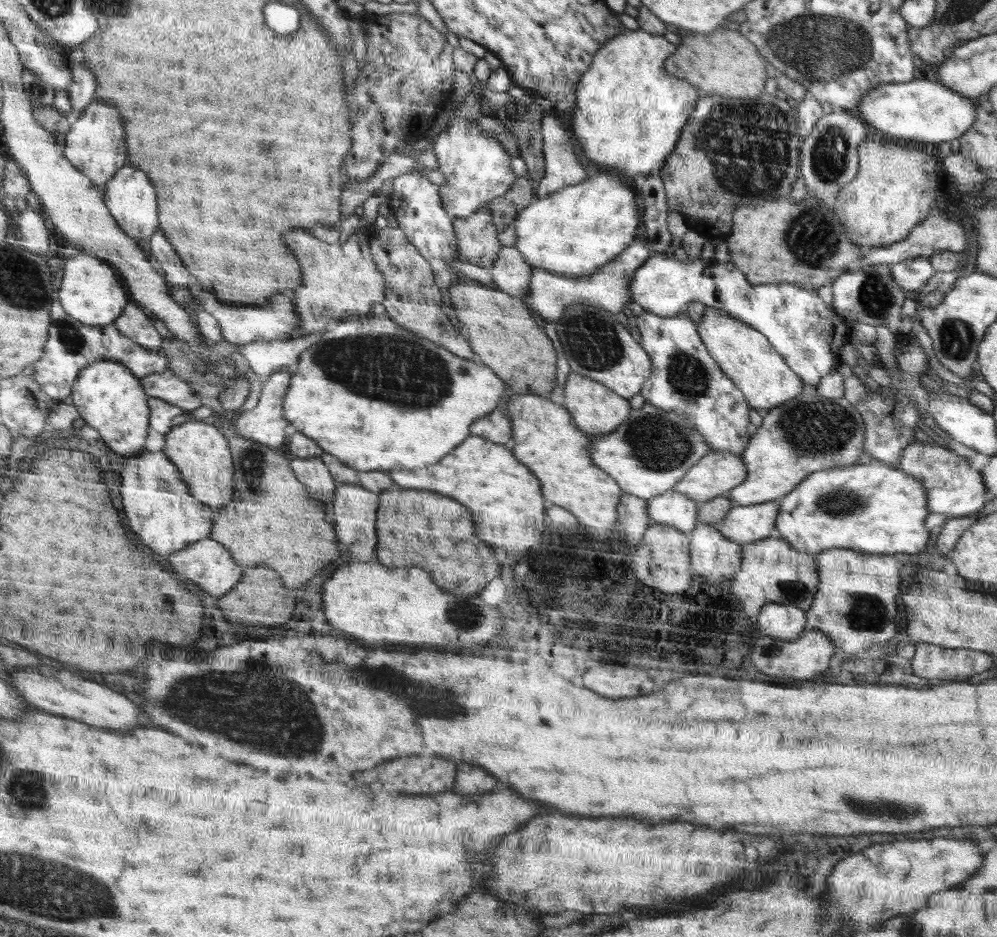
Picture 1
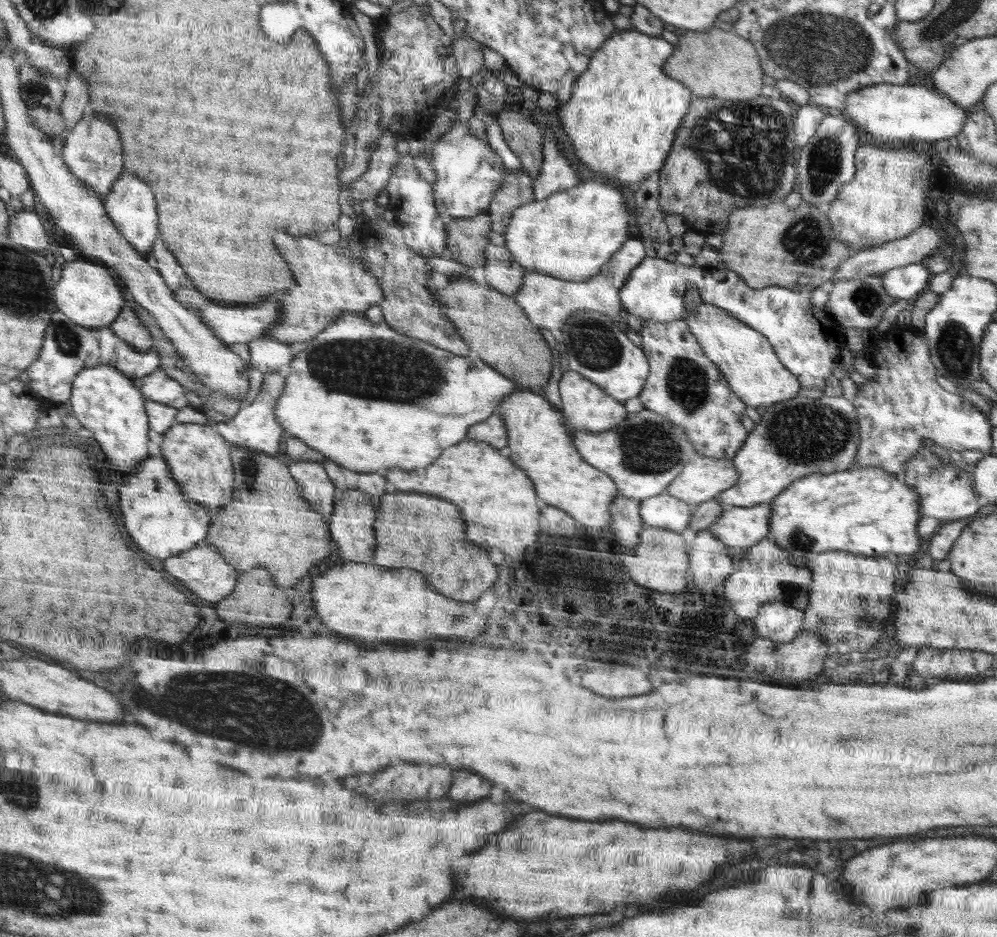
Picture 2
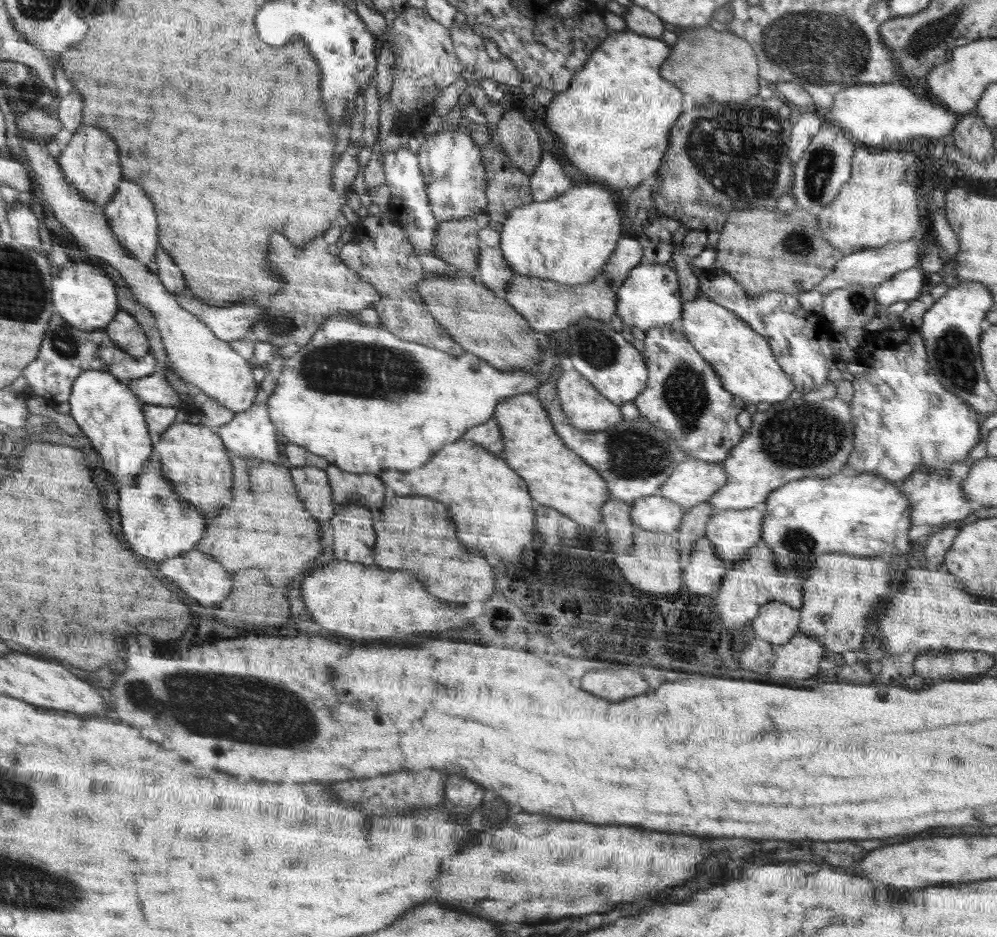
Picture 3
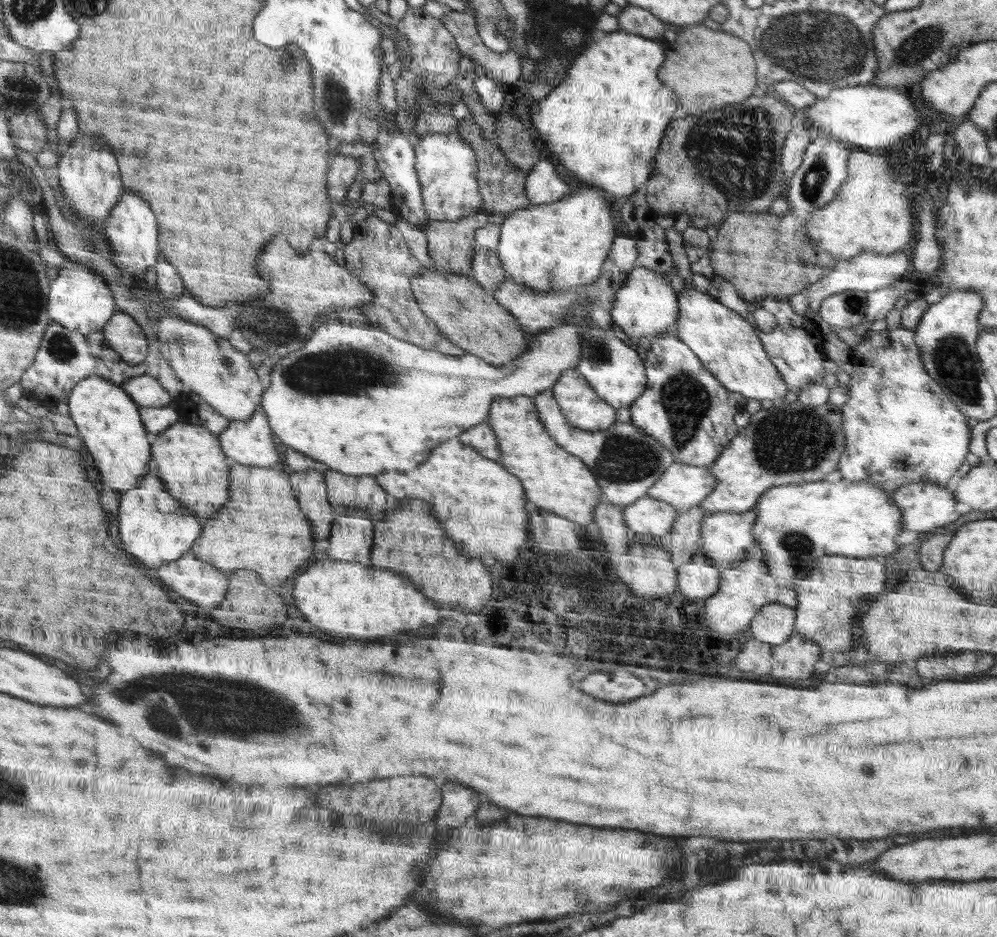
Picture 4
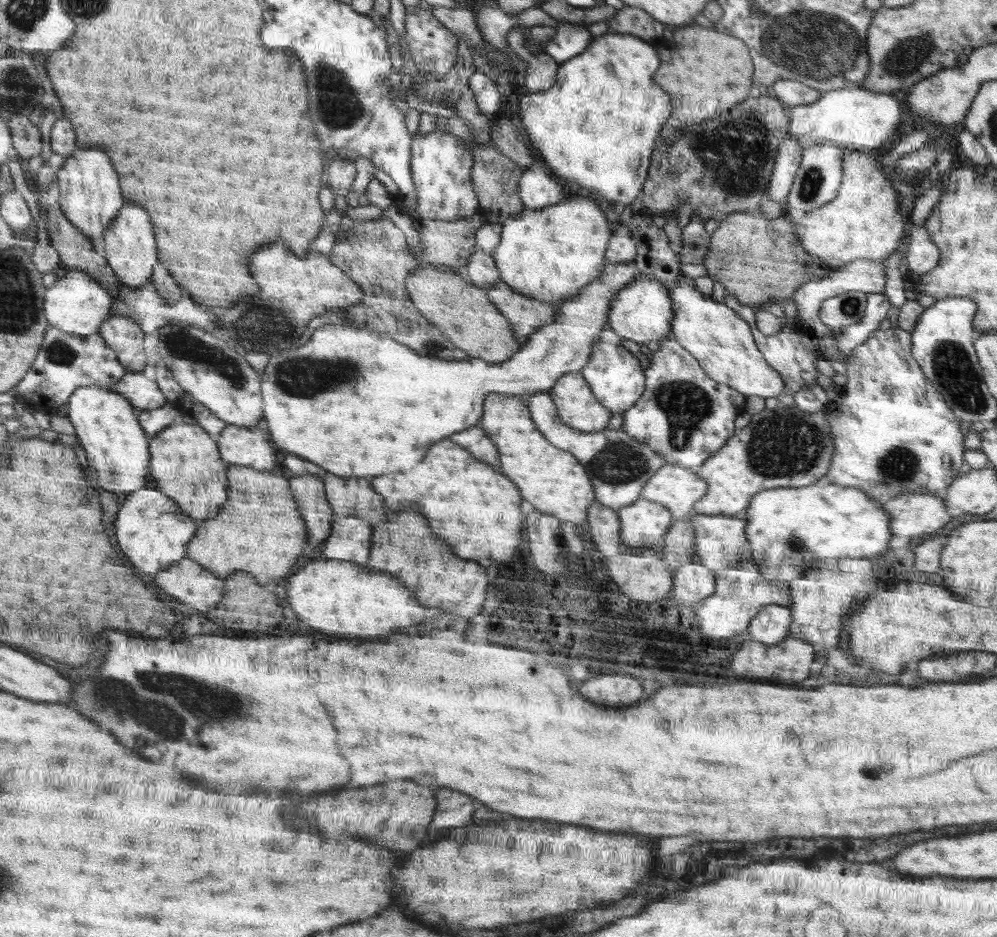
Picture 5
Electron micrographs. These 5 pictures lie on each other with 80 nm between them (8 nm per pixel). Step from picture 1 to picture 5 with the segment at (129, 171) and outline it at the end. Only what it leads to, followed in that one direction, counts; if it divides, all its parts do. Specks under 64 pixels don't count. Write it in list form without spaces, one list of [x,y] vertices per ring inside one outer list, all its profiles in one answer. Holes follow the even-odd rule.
[[[125,201],[113,224],[105,230],[104,246],[106,247],[105,260],[123,286],[134,290],[149,283],[153,266],[160,262],[159,249],[150,216],[140,206]]]

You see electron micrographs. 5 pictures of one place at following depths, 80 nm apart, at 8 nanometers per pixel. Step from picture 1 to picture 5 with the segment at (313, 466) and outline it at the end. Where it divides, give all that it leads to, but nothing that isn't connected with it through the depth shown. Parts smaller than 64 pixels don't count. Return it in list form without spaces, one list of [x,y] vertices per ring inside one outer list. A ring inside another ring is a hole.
[[[312,474],[295,475],[290,479],[294,486],[294,498],[298,500],[298,510],[306,520],[306,530],[310,530],[310,546],[321,546],[333,532],[330,504],[324,496],[324,484]]]

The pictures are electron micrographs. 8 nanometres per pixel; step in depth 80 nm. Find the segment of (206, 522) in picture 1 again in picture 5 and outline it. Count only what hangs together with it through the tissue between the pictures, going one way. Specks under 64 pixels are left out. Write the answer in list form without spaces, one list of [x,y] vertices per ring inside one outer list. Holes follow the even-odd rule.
[[[144,488],[130,494],[122,512],[118,512],[116,538],[120,550],[130,558],[130,562],[134,562],[134,566],[138,566],[140,572],[156,574],[186,557],[188,544],[196,536],[196,528],[200,528],[196,524],[200,523],[186,515],[168,495],[160,494],[156,488]]]

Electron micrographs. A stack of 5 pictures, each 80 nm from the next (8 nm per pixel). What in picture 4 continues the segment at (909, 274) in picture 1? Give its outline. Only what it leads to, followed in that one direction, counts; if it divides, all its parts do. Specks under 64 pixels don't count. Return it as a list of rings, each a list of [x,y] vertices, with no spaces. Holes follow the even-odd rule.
[[[900,277],[900,280],[897,284],[889,284],[878,290],[867,292],[868,306],[864,320],[859,325],[851,327],[858,336],[865,336],[875,320],[886,319],[886,314],[893,310],[897,298],[907,298],[906,294],[915,289],[916,285],[910,283],[910,279]]]

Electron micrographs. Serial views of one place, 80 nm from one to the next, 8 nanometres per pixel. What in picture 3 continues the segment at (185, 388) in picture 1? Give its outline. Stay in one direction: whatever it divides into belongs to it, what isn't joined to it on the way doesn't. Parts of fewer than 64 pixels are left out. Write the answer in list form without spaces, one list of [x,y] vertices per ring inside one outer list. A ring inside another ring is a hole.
[[[164,372],[131,380],[126,385],[146,404],[172,407],[182,403],[177,390],[170,387],[166,382]]]

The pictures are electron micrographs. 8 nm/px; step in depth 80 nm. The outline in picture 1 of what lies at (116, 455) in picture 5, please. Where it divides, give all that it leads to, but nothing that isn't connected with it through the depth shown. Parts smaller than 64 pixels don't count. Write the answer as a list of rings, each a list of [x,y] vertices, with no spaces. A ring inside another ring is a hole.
[[[100,360],[82,368],[77,374],[70,398],[80,419],[99,432],[112,452],[126,459],[144,450],[151,409],[146,404],[145,387],[130,367],[112,360]]]

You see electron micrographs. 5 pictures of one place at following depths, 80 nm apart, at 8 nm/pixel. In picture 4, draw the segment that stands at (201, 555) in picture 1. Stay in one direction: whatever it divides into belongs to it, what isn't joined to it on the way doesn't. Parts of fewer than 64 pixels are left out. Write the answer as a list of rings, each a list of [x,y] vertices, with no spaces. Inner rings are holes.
[[[190,550],[178,560],[168,562],[158,570],[158,578],[176,594],[206,610],[212,610],[224,600],[228,592],[228,580],[220,570],[196,556]]]

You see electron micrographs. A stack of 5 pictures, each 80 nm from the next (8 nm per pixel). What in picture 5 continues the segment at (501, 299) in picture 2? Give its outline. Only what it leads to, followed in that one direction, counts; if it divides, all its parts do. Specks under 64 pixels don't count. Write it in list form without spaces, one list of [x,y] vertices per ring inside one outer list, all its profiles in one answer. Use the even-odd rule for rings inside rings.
[[[424,265],[406,278],[406,285],[412,301],[422,315],[470,357],[486,359],[488,362],[508,361],[521,348],[509,319],[497,309],[484,289],[462,279],[447,267]]]

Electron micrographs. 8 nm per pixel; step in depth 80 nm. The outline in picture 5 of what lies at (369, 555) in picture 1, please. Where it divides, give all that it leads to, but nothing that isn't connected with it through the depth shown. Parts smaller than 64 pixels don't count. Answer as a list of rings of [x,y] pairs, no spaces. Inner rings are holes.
[[[350,516],[334,521],[333,533],[322,544],[324,558],[366,564],[372,528],[368,521]]]

